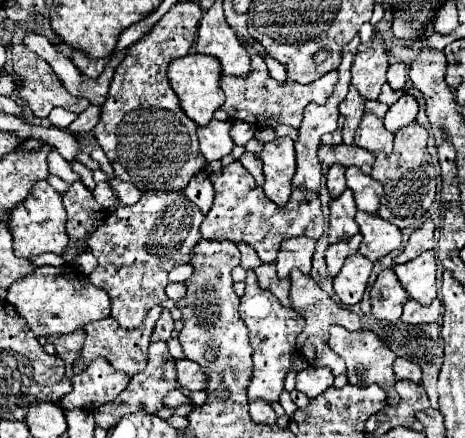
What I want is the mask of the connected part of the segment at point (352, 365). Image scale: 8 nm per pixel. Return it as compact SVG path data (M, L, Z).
M331 326L329 346L331 346L331 350L335 350L345 360L349 384L359 386L359 388L367 388L371 384L379 384L387 392L387 406L399 404L399 394L395 392L397 378L393 374L393 362L395 362L397 356L375 334L365 332L365 330L349 332L349 330L341 328L341 326Z

